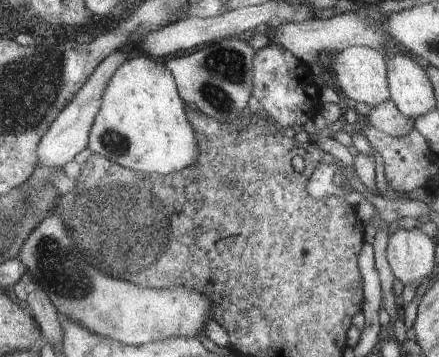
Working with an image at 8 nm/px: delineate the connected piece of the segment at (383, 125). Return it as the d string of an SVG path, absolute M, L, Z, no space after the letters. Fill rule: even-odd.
M391 99L371 107L368 120L375 129L390 136L404 136L414 128L414 119L399 113Z

